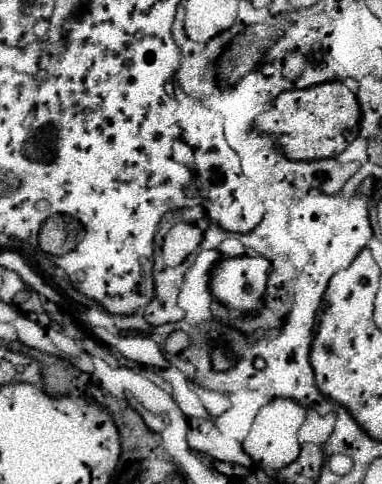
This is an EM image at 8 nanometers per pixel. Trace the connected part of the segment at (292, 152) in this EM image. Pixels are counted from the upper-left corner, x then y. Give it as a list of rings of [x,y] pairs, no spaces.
[[[332,81],[280,93],[272,107],[254,121],[254,127],[272,135],[288,159],[312,161],[338,157],[358,137],[360,117],[362,111],[356,95],[342,81]]]

